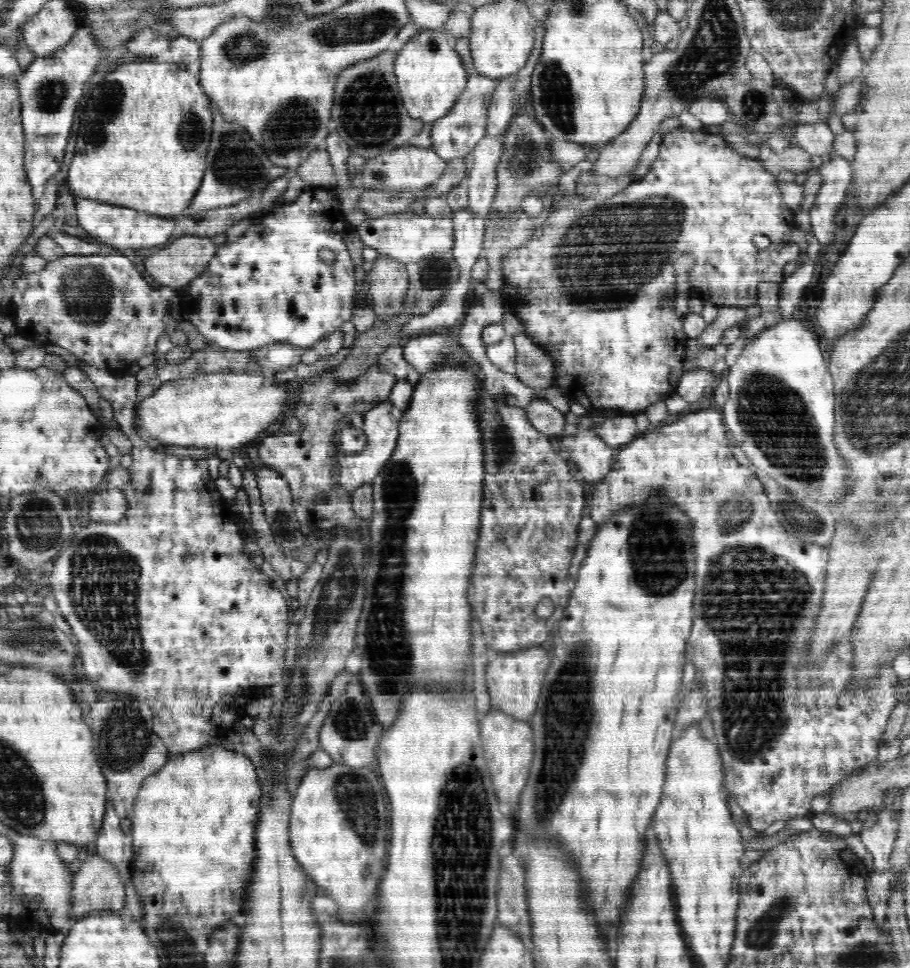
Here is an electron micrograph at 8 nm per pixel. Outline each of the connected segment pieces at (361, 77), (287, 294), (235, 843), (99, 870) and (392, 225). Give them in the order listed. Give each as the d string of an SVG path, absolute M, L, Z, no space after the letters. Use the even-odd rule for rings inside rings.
M384 50L344 69L335 80L332 103L334 131L344 139L354 155L371 159L380 153L407 145L424 126L425 122L412 118L403 105L394 72L396 55L396 51Z
M318 188L318 190L306 190L304 194L298 196L298 200L294 200L292 204L286 204L282 208L276 208L272 210L262 224L254 224L248 228L242 238L238 241L232 242L232 244L221 245L217 248L212 260L205 267L205 271L198 274L191 281L188 286L185 287L181 293L180 310L181 316L184 316L185 320L188 320L190 324L196 326L200 334L206 338L208 343L216 343L218 347L230 349L233 351L252 351L260 347L266 347L267 344L286 343L296 345L297 347L312 348L324 337L336 332L343 322L351 320L353 314L354 305L354 288L356 288L356 276L354 275L354 264L352 264L352 258L348 256L348 250L344 246L344 232L348 228L346 222L342 222L342 228L340 228L340 222L338 220L346 220L344 218L344 212L342 211L341 204L338 202L338 198L334 196L332 190L326 190L326 188ZM327 248L332 250L335 254L334 264L326 264L322 258L320 258L320 250Z
M220 746L169 757L158 772L144 780L130 814L130 835L133 838L131 880L144 902L146 924L158 926L158 904L162 904L162 916L176 918L178 914L186 932L196 938L218 930L226 920L242 914L258 858L256 828L262 797L252 761L242 752Z
M89 853L74 874L70 919L76 922L80 917L96 911L120 912L120 909L125 906L124 886L124 881L122 881L116 865L112 865L98 854Z
M412 212L402 214L386 215L380 218L373 218L369 220L360 219L356 221L356 232L358 238L362 241L364 247L377 250L380 255L385 255L405 265L409 262L419 261L435 255L436 252L448 252L454 249L455 235L454 235L454 219L448 216L433 216L432 218L425 215L418 215Z

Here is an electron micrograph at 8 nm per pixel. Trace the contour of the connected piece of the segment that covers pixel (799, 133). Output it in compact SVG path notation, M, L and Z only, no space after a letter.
M814 119L793 124L795 145L811 155L831 155L835 134L824 120Z

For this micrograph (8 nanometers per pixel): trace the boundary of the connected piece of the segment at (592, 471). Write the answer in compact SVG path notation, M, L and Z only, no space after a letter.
M584 430L563 437L560 451L573 461L582 478L592 483L600 481L612 468L617 448L608 446L592 430Z

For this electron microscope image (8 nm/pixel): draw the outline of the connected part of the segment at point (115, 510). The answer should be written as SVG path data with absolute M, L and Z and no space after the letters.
M107 486L98 495L92 496L92 500L88 501L90 518L94 522L118 522L120 518L124 518L128 504L122 494L124 491Z

